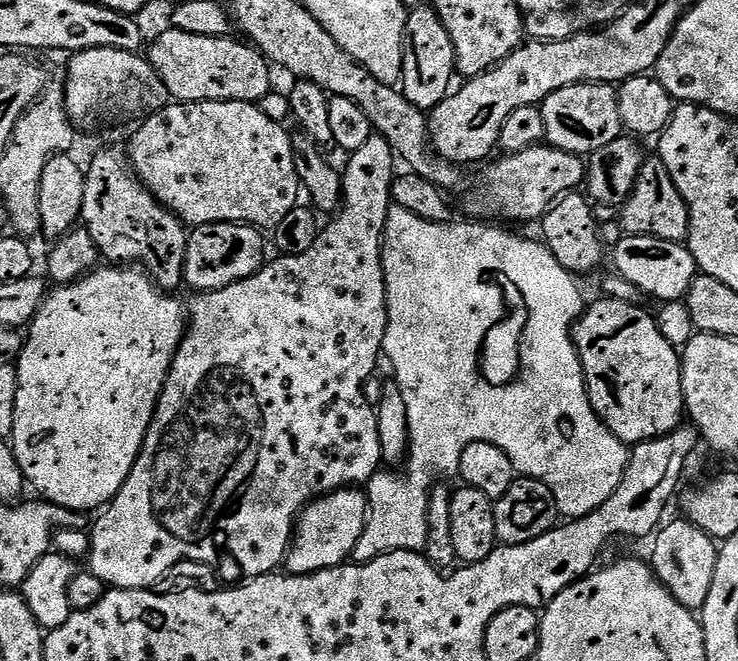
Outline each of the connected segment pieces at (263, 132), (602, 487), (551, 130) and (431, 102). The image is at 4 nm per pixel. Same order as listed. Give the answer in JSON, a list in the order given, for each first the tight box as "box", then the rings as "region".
[{"box":[127,100,302,230],"region":[[[199,100],[197,104],[187,102],[170,102],[162,110],[147,117],[139,125],[140,128],[132,136],[132,145],[127,145],[129,161],[143,182],[145,188],[156,197],[159,204],[169,208],[177,218],[184,221],[185,225],[198,224],[251,224],[253,228],[261,230],[274,230],[290,210],[298,207],[299,196],[302,196],[302,185],[296,167],[294,166],[294,150],[292,149],[292,136],[287,132],[285,125],[268,118],[259,103],[247,104],[241,100]]]},{"box":[351,207,630,564],"region":[[[391,207],[388,210],[386,218],[386,226],[384,227],[384,243],[382,245],[382,255],[384,258],[384,289],[386,290],[386,306],[388,307],[388,325],[386,326],[386,334],[384,335],[384,351],[383,355],[386,360],[392,363],[391,375],[395,382],[401,388],[403,401],[406,402],[407,417],[409,419],[409,442],[406,464],[412,467],[412,472],[396,472],[400,470],[381,470],[368,481],[366,485],[366,495],[368,497],[368,522],[364,525],[364,532],[361,533],[356,543],[356,549],[352,551],[351,559],[357,564],[365,564],[368,560],[378,558],[387,552],[420,552],[423,549],[424,543],[428,540],[428,523],[426,522],[426,510],[428,509],[428,494],[429,489],[416,488],[416,476],[420,480],[428,480],[427,482],[435,481],[437,478],[448,478],[451,474],[459,473],[460,459],[462,458],[462,450],[466,450],[466,446],[470,446],[474,442],[490,442],[496,444],[498,450],[502,450],[506,454],[506,458],[510,458],[510,462],[514,466],[517,477],[527,478],[529,480],[541,480],[550,490],[550,494],[554,494],[554,502],[556,503],[557,513],[564,518],[575,518],[577,516],[585,516],[594,510],[598,510],[598,506],[602,506],[606,502],[606,498],[610,498],[610,494],[614,494],[614,490],[618,490],[618,486],[624,477],[624,471],[630,459],[629,445],[623,440],[619,440],[612,431],[605,426],[596,417],[596,411],[592,409],[592,403],[588,397],[588,387],[584,385],[584,371],[580,365],[580,355],[576,352],[574,343],[574,325],[579,321],[585,307],[586,299],[580,293],[580,288],[575,284],[573,273],[567,272],[565,268],[558,262],[558,258],[554,258],[554,254],[549,250],[548,245],[541,242],[539,239],[527,240],[524,236],[515,236],[512,232],[503,232],[500,228],[491,228],[491,223],[488,222],[468,222],[472,224],[456,224],[457,222],[449,222],[446,224],[435,224],[434,222],[426,222],[422,218],[418,218],[418,214],[410,214],[410,210],[402,210],[398,207]]]},{"box":[540,84,624,158],"region":[[[575,84],[547,96],[540,108],[547,143],[584,158],[614,142],[622,135],[624,126],[616,93],[617,89],[610,84]]]},{"box":[400,6,455,113],"region":[[[421,6],[411,9],[404,27],[404,57],[400,75],[404,97],[424,113],[431,113],[450,95],[455,66],[454,44],[450,42],[450,34],[446,34],[446,26],[442,26],[442,18],[438,18],[435,8]]]}]

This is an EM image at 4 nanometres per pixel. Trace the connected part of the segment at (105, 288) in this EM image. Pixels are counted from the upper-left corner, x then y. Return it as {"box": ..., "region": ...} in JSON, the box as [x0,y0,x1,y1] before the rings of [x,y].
{"box":[10,266,186,514],"region":[[[100,266],[95,270],[81,275],[79,278],[73,280],[76,280],[73,282],[73,284],[64,284],[61,286],[61,288],[54,289],[53,292],[51,289],[51,291],[45,295],[42,306],[38,310],[38,314],[32,319],[32,323],[27,325],[26,339],[23,341],[22,351],[18,357],[18,363],[16,364],[16,373],[18,374],[18,398],[16,399],[16,405],[14,406],[14,430],[12,431],[10,437],[10,447],[12,449],[12,453],[14,453],[16,456],[16,461],[22,470],[25,481],[27,481],[31,487],[33,484],[33,486],[36,487],[42,495],[44,495],[41,497],[43,497],[47,503],[57,504],[59,508],[69,508],[69,510],[72,512],[87,514],[91,508],[96,508],[95,510],[103,509],[105,505],[107,505],[112,499],[114,499],[114,497],[116,497],[118,490],[126,482],[126,478],[130,474],[130,470],[134,466],[134,462],[138,458],[138,454],[142,450],[144,439],[148,433],[148,427],[150,426],[150,422],[156,413],[156,403],[159,402],[162,390],[166,386],[168,371],[171,370],[172,363],[176,357],[176,351],[180,349],[180,344],[184,340],[184,333],[186,331],[186,308],[185,305],[180,305],[179,302],[176,301],[174,297],[172,297],[175,295],[169,294],[167,291],[165,291],[165,289],[159,288],[155,282],[152,281],[152,277],[149,276],[147,272],[136,266]]]}

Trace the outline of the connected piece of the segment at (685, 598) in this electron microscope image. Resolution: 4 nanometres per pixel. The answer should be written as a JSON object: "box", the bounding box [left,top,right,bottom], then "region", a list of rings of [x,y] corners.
{"box":[650,518,718,610],"region":[[[683,518],[670,520],[655,533],[656,545],[652,548],[650,567],[662,582],[665,590],[679,604],[693,610],[699,610],[704,607],[706,597],[710,595],[710,582],[714,582],[718,544],[711,536],[698,530],[698,526],[694,526],[689,520]]]}

